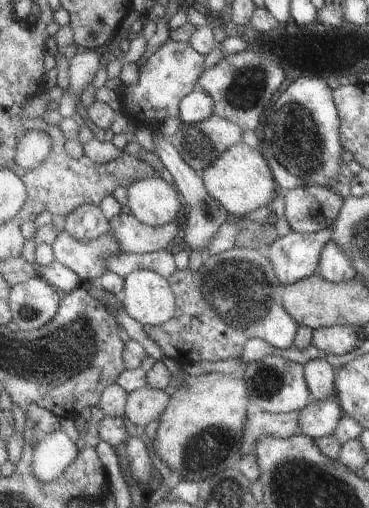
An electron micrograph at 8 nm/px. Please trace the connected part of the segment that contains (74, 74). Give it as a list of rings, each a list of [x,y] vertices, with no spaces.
[[[78,50],[68,59],[67,76],[68,85],[63,91],[62,97],[57,102],[59,114],[74,114],[76,112],[76,100],[81,91],[91,82],[95,71],[99,68],[99,50]]]

